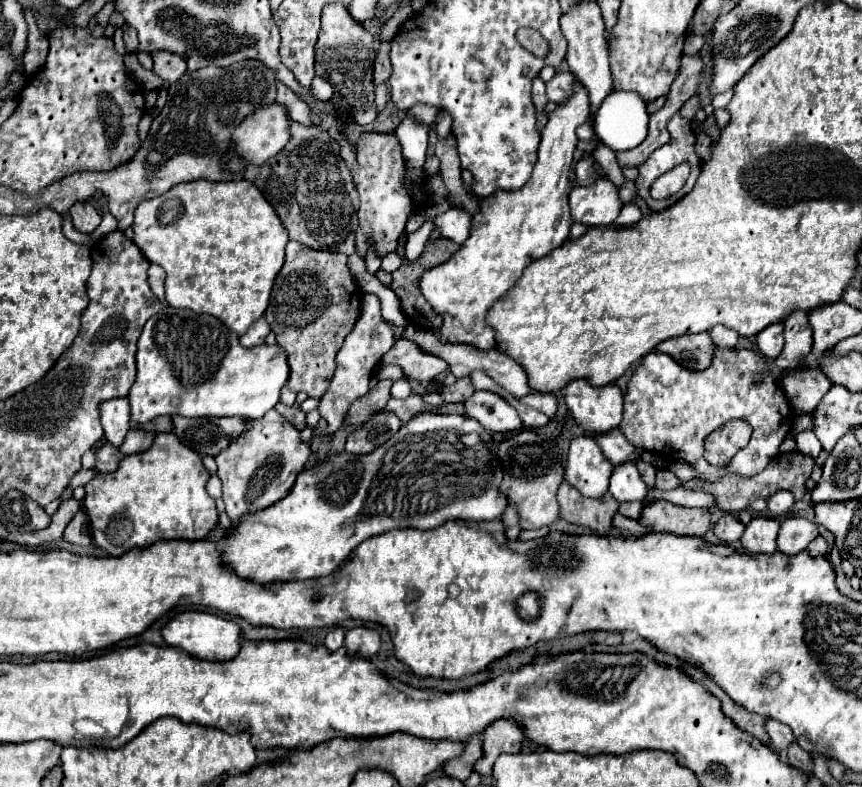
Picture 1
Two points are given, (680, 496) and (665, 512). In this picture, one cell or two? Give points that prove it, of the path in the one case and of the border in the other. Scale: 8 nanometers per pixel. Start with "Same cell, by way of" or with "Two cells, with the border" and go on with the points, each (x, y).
Two cells, with the border (644, 506), (659, 500), (664, 500), (672, 502), (674, 505), (677, 506), (709, 509)

